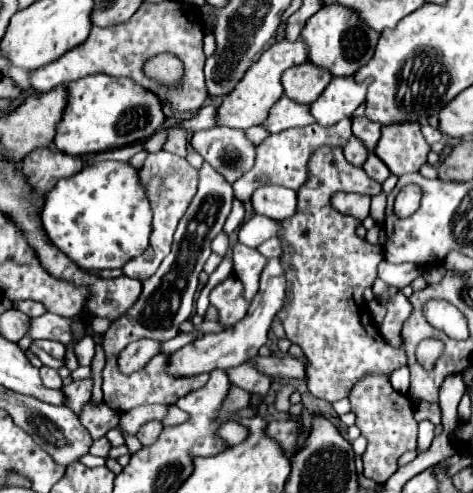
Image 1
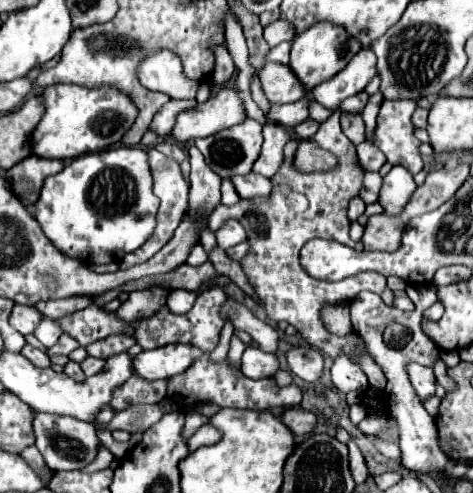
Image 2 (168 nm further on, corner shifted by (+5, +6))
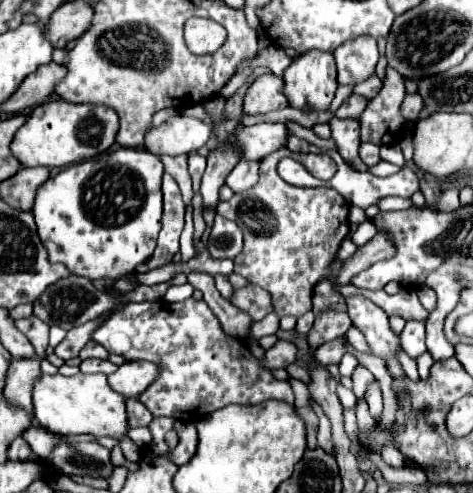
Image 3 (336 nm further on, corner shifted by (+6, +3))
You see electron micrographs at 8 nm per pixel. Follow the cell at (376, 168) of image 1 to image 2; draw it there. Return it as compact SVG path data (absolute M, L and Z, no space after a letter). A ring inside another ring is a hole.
M372 142L358 144L356 152L358 152L358 158L366 170L380 170L382 164L386 162L386 156L382 154L382 150L376 148Z

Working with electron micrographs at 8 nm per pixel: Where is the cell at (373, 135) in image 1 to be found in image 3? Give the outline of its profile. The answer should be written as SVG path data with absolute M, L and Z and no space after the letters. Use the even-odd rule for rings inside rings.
M373 75L373 77L369 77L367 81L357 83L357 85L353 87L353 93L355 93L355 95L361 95L361 97L365 97L365 99L373 99L379 91L381 91L381 81L379 81L377 75Z

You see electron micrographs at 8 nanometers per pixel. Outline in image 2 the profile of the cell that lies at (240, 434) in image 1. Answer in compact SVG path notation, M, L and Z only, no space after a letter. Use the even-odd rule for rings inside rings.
M204 424L188 438L188 448L190 448L190 452L194 452L194 448L214 444L216 440L220 440L218 430L214 430L214 426L210 426L210 424Z

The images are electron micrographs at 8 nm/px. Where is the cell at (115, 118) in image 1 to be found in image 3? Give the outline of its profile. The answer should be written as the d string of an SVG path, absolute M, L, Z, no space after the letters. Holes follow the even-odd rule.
M53 99L33 109L27 123L15 133L11 151L23 167L65 167L107 151L115 143L117 129L119 117L115 109L107 105L69 103L63 99Z

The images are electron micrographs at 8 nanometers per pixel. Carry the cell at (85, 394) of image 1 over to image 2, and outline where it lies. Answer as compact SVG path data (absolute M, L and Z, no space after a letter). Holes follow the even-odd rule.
M86 356L86 360L80 364L84 374L86 376L94 376L98 370L102 370L102 366L106 364L106 360L100 360L100 358L92 358L92 356Z

